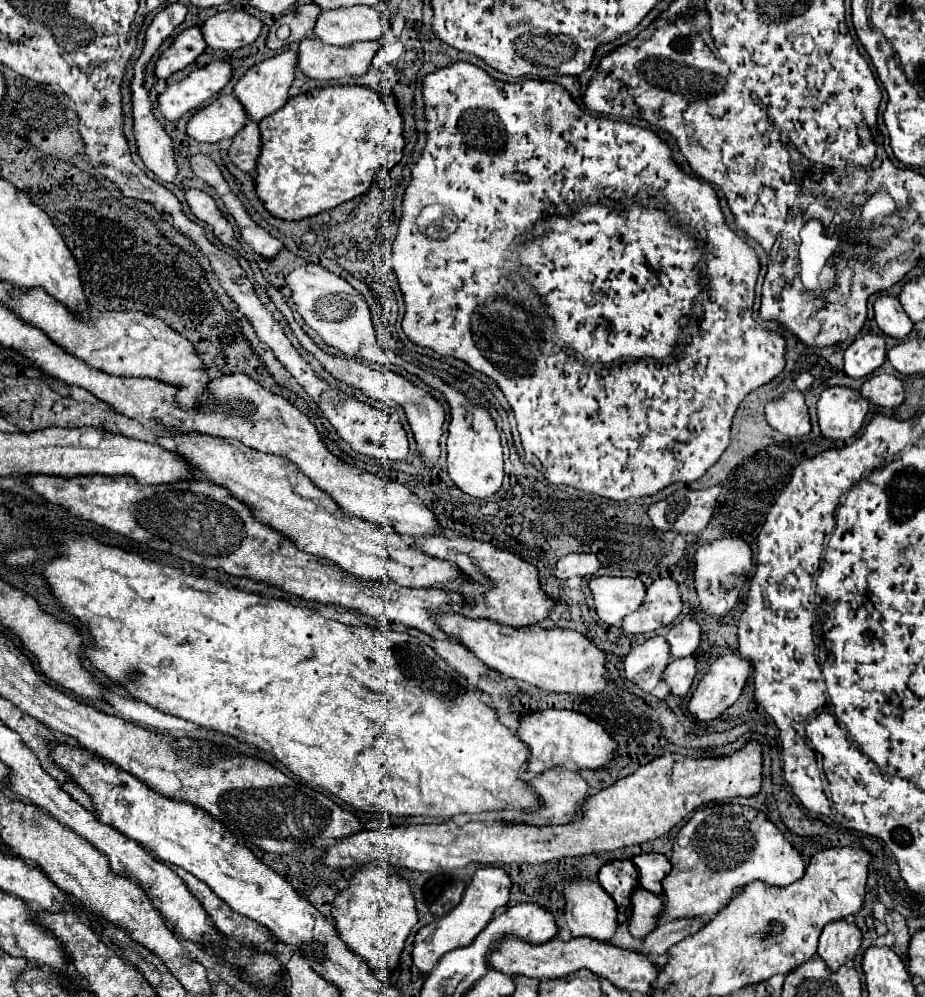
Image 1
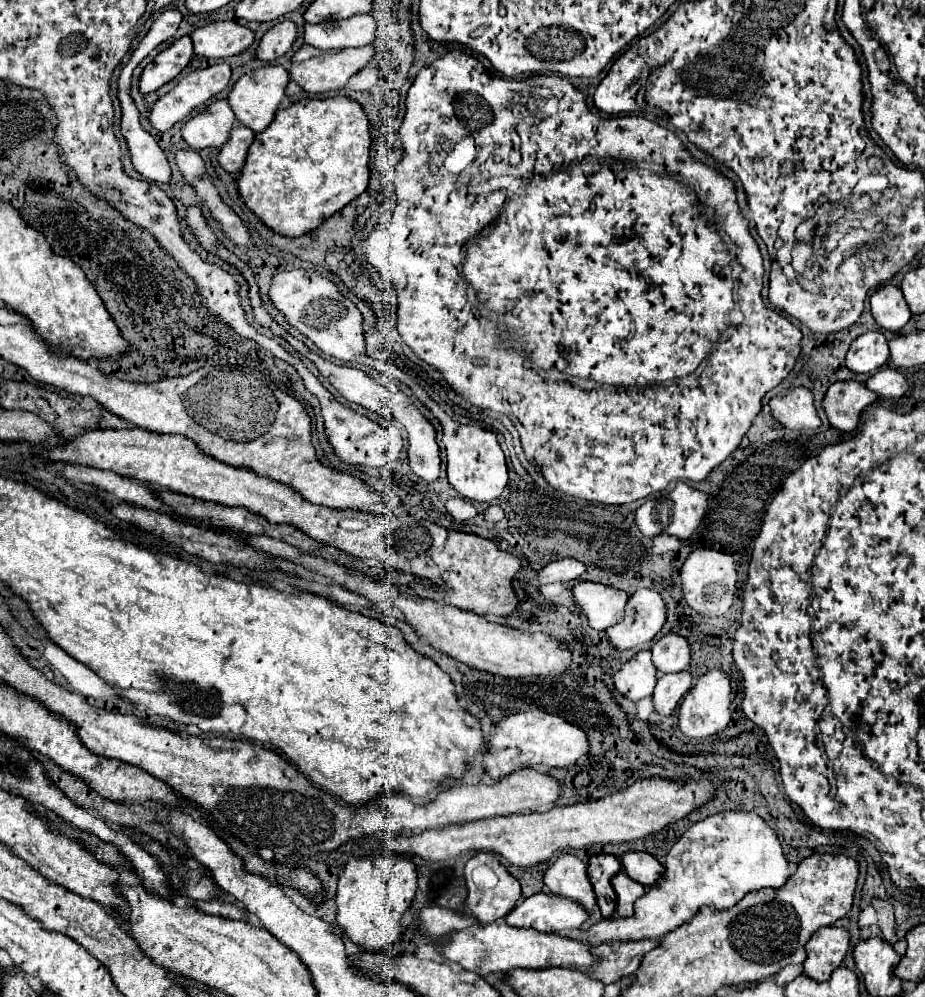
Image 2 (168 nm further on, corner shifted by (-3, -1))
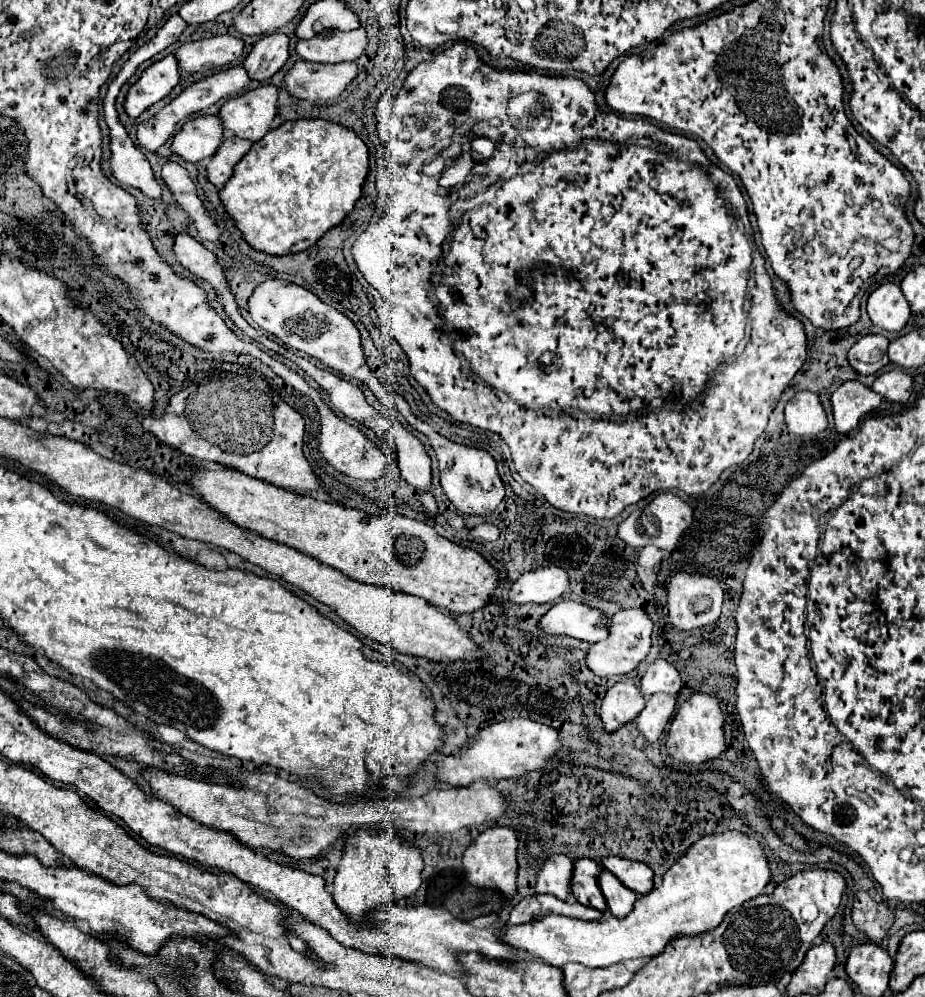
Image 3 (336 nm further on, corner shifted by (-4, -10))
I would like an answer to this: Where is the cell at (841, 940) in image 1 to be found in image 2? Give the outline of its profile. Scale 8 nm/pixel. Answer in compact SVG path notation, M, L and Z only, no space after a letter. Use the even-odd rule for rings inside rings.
M828 925L812 935L806 945L808 959L804 961L804 975L810 975L814 981L830 979L832 971L840 967L850 947L850 935L846 929Z

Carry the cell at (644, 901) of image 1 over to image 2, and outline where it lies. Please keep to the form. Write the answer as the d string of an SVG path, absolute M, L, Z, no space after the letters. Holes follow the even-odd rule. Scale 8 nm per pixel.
M620 871L614 879L612 879L614 891L618 895L618 905L616 905L616 913L620 917L632 917L634 915L634 903L636 899L640 899L644 895L644 887L636 881L632 881L624 871Z

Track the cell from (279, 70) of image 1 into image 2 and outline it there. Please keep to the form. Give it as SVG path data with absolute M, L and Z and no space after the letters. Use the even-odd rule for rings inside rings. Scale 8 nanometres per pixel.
M266 65L266 67L260 67L256 71L252 71L252 73L242 75L234 83L234 87L232 87L230 95L228 95L228 103L230 103L236 119L242 125L250 127L254 133L264 131L272 123L272 119L274 119L274 115L278 111L278 105L280 105L280 101L284 97L284 89L286 89L288 81L290 81L290 73L282 65Z

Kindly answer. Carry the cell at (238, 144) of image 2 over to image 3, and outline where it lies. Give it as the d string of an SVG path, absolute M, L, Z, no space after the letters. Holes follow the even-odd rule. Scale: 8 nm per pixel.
M231 136L227 140L221 142L221 146L217 148L217 152L213 154L213 158L207 164L207 180L215 186L215 188L223 188L225 182L231 178L235 164L251 150L251 140L243 140L237 136Z

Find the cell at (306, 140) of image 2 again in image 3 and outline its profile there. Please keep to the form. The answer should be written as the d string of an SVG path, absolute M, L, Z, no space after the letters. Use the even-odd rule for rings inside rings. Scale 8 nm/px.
M325 120L283 122L279 128L253 144L253 148L235 166L229 182L219 190L225 212L233 218L243 240L257 252L283 256L297 254L313 246L329 228L337 226L361 196L361 188L369 170L369 154L363 140L339 124Z

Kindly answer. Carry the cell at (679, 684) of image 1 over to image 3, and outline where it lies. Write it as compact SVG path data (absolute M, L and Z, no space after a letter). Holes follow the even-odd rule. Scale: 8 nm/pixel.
M653 694L641 714L633 720L637 732L649 742L657 742L675 710L677 696L675 694Z

